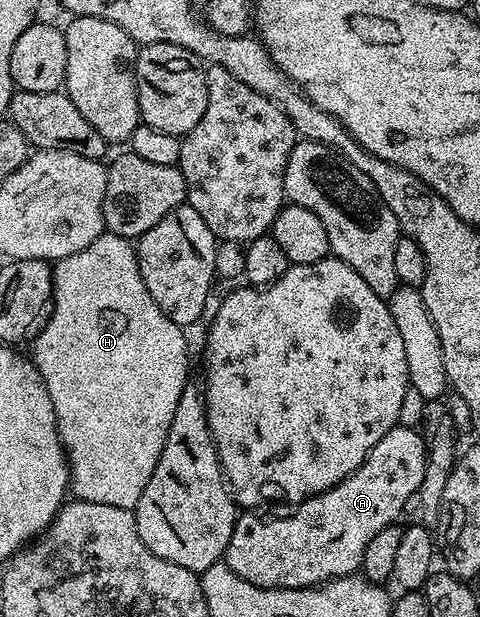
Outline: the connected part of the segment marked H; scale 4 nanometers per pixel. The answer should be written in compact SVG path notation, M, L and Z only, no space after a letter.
M103 231L99 237L92 239L84 251L76 251L76 255L68 255L60 259L53 266L54 270L54 296L52 308L44 324L38 330L38 336L33 338L34 353L32 360L34 366L40 371L44 379L44 387L52 399L52 407L56 411L58 420L58 438L62 441L62 447L66 451L66 459L70 466L70 483L72 493L77 500L105 503L109 506L124 507L133 510L138 505L144 489L155 470L156 463L163 453L163 445L166 442L168 431L172 427L172 418L176 415L176 403L180 403L180 395L188 383L186 377L190 373L190 353L186 350L186 337L183 330L160 311L160 307L152 299L144 279L140 275L138 255L131 238L121 237L109 231Z

